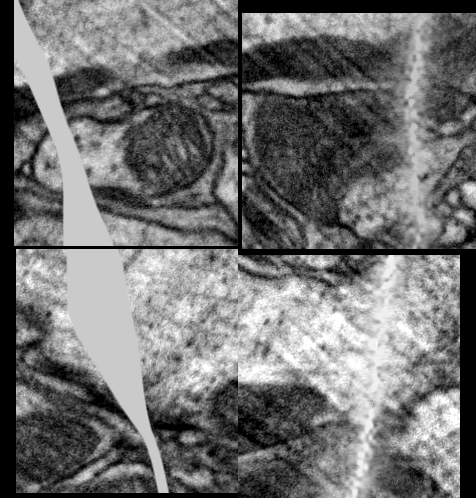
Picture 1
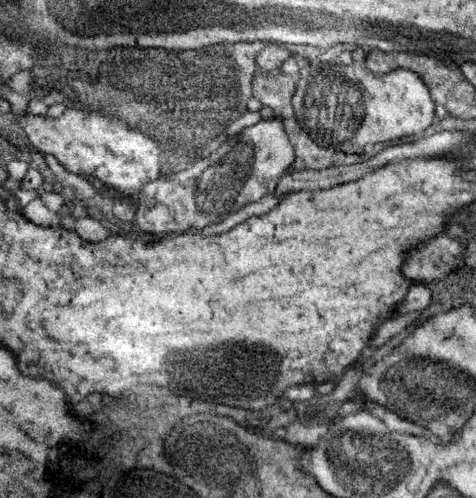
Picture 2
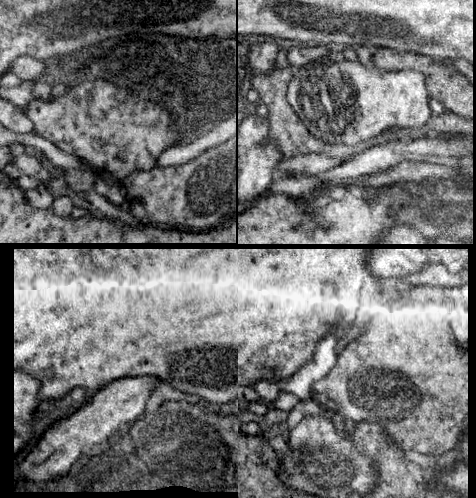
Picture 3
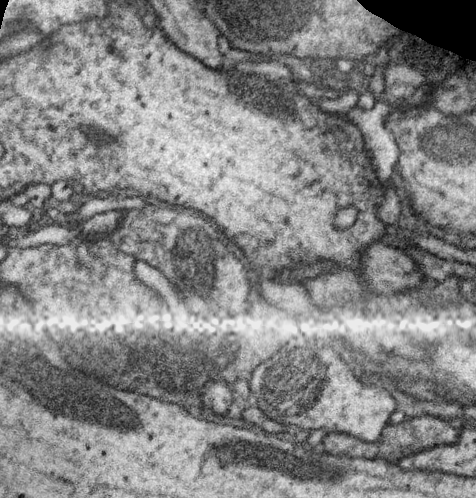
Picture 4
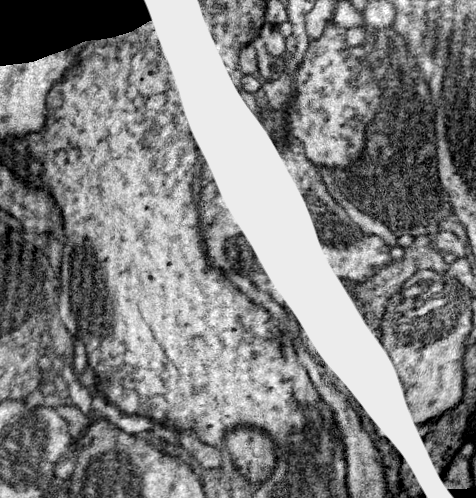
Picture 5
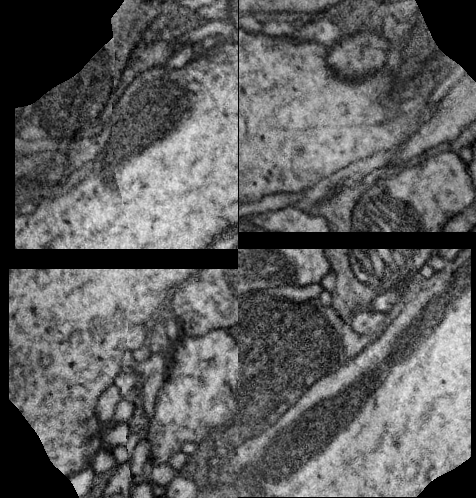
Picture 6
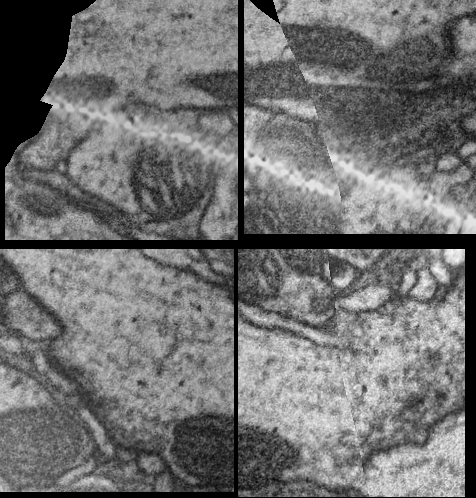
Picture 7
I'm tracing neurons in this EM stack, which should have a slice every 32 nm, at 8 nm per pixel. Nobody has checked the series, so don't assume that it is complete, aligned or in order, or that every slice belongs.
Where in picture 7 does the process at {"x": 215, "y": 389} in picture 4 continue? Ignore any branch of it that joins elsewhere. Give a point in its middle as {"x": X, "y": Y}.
{"x": 219, "y": 124}

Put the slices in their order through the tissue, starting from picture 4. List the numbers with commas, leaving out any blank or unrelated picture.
4, 3, 5, 6, 2, 1, 7

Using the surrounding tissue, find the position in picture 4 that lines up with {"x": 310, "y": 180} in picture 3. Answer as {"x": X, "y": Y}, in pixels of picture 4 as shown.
{"x": 287, "y": 306}

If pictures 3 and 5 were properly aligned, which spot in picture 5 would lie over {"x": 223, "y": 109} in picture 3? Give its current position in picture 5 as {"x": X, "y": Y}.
{"x": 382, "y": 215}

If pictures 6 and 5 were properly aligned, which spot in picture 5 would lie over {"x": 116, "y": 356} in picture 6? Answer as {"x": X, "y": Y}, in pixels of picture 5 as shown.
{"x": 181, "y": 128}

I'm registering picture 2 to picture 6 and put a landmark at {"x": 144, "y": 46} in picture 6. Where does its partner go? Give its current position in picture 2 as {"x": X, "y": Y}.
{"x": 272, "y": 427}

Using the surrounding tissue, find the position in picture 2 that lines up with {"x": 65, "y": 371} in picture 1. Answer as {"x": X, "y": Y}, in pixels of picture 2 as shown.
{"x": 392, "y": 312}

